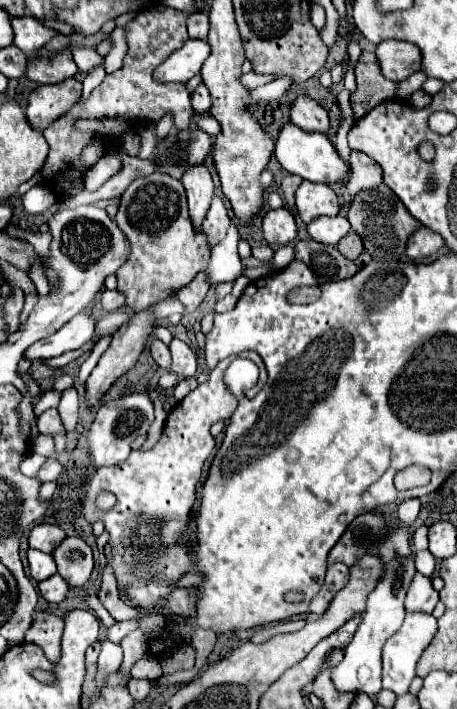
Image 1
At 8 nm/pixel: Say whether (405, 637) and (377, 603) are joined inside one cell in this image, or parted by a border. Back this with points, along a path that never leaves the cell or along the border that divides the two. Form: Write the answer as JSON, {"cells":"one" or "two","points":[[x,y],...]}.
{"cells":"two","points":[[383,689],[381,681],[383,647],[388,638],[392,637],[401,628],[401,625],[404,623],[405,613]]}

